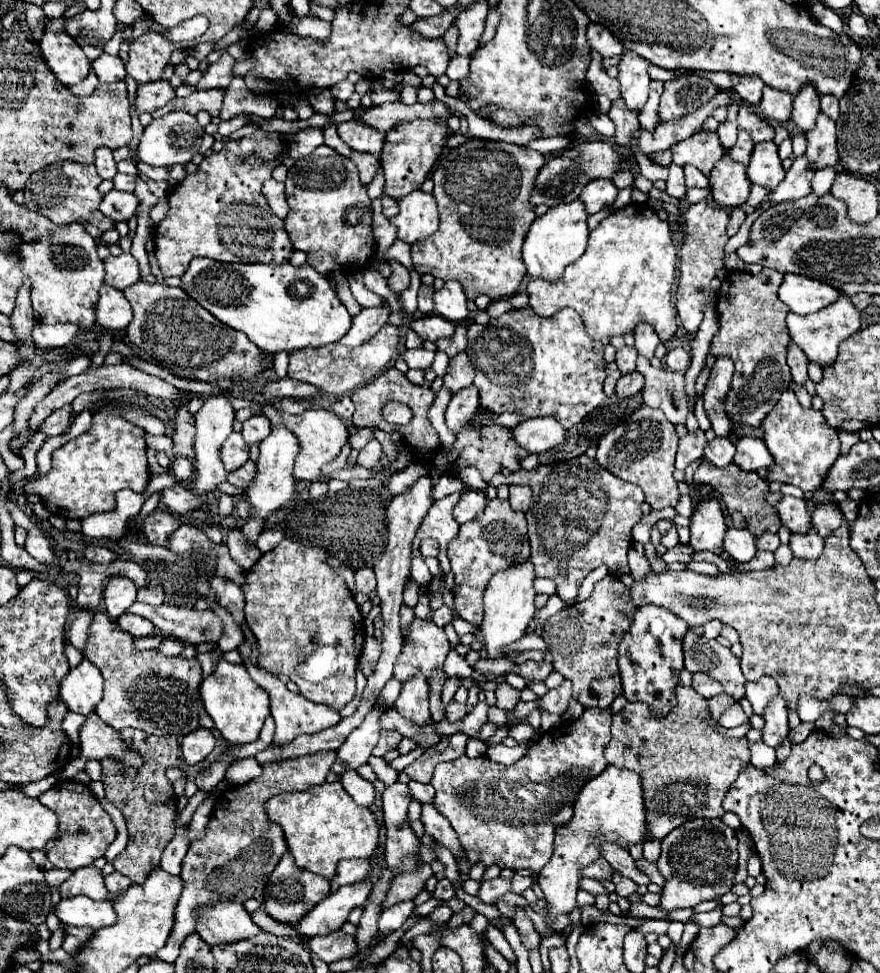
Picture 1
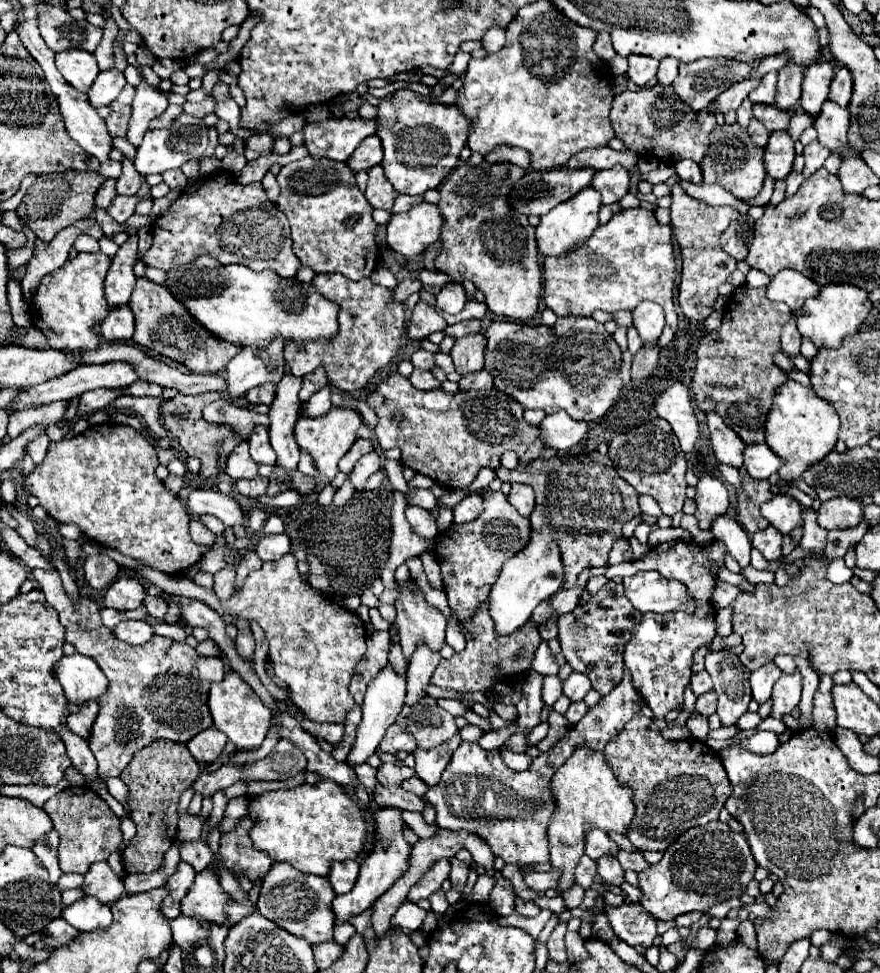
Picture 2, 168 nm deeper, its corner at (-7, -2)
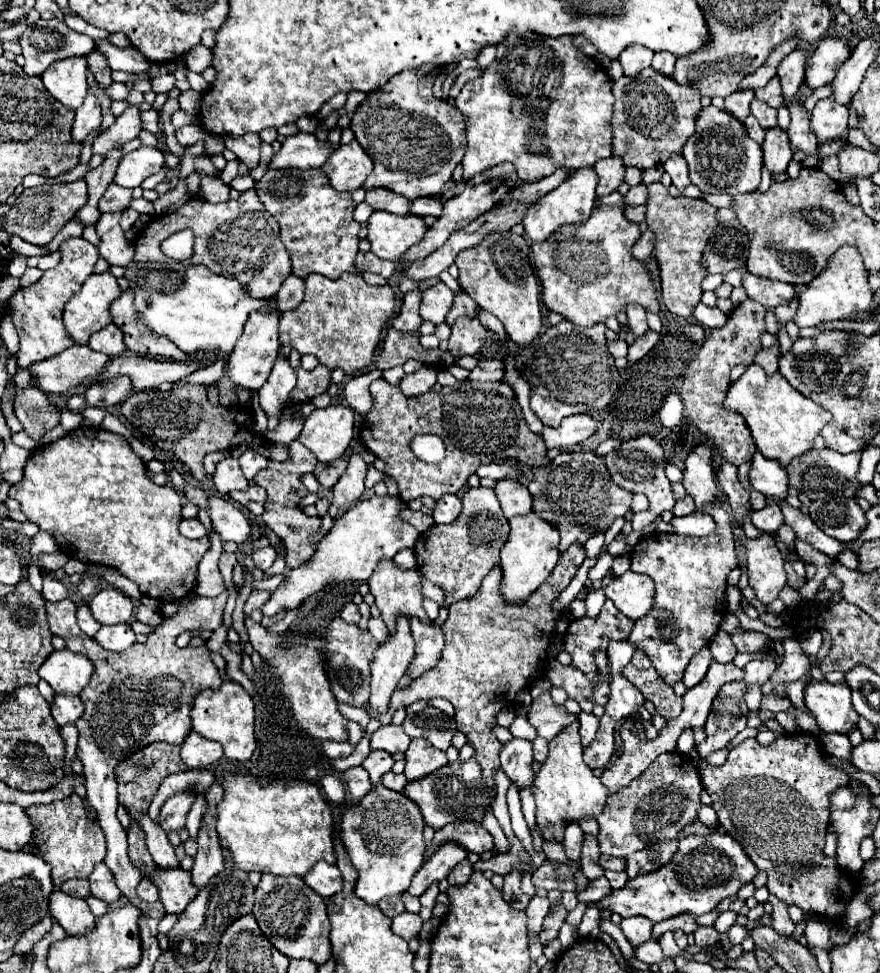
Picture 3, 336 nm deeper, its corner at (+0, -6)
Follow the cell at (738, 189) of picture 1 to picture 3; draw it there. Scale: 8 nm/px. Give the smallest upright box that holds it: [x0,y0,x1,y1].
[682,106,762,194]

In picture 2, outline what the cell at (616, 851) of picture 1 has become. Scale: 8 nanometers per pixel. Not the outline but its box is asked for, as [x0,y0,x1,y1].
[585,830,617,860]

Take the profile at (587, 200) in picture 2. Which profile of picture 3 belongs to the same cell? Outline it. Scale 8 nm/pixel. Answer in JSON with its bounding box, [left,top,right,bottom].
[522,168,598,242]

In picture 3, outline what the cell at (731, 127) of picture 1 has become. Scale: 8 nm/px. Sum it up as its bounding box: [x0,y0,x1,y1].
[726,90,754,122]

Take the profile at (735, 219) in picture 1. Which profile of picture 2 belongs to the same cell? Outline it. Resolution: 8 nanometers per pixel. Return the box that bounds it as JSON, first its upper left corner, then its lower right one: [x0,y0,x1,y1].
[719,216,753,260]

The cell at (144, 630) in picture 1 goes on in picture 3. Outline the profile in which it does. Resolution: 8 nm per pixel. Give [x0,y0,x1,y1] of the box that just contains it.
[94,624,136,652]

